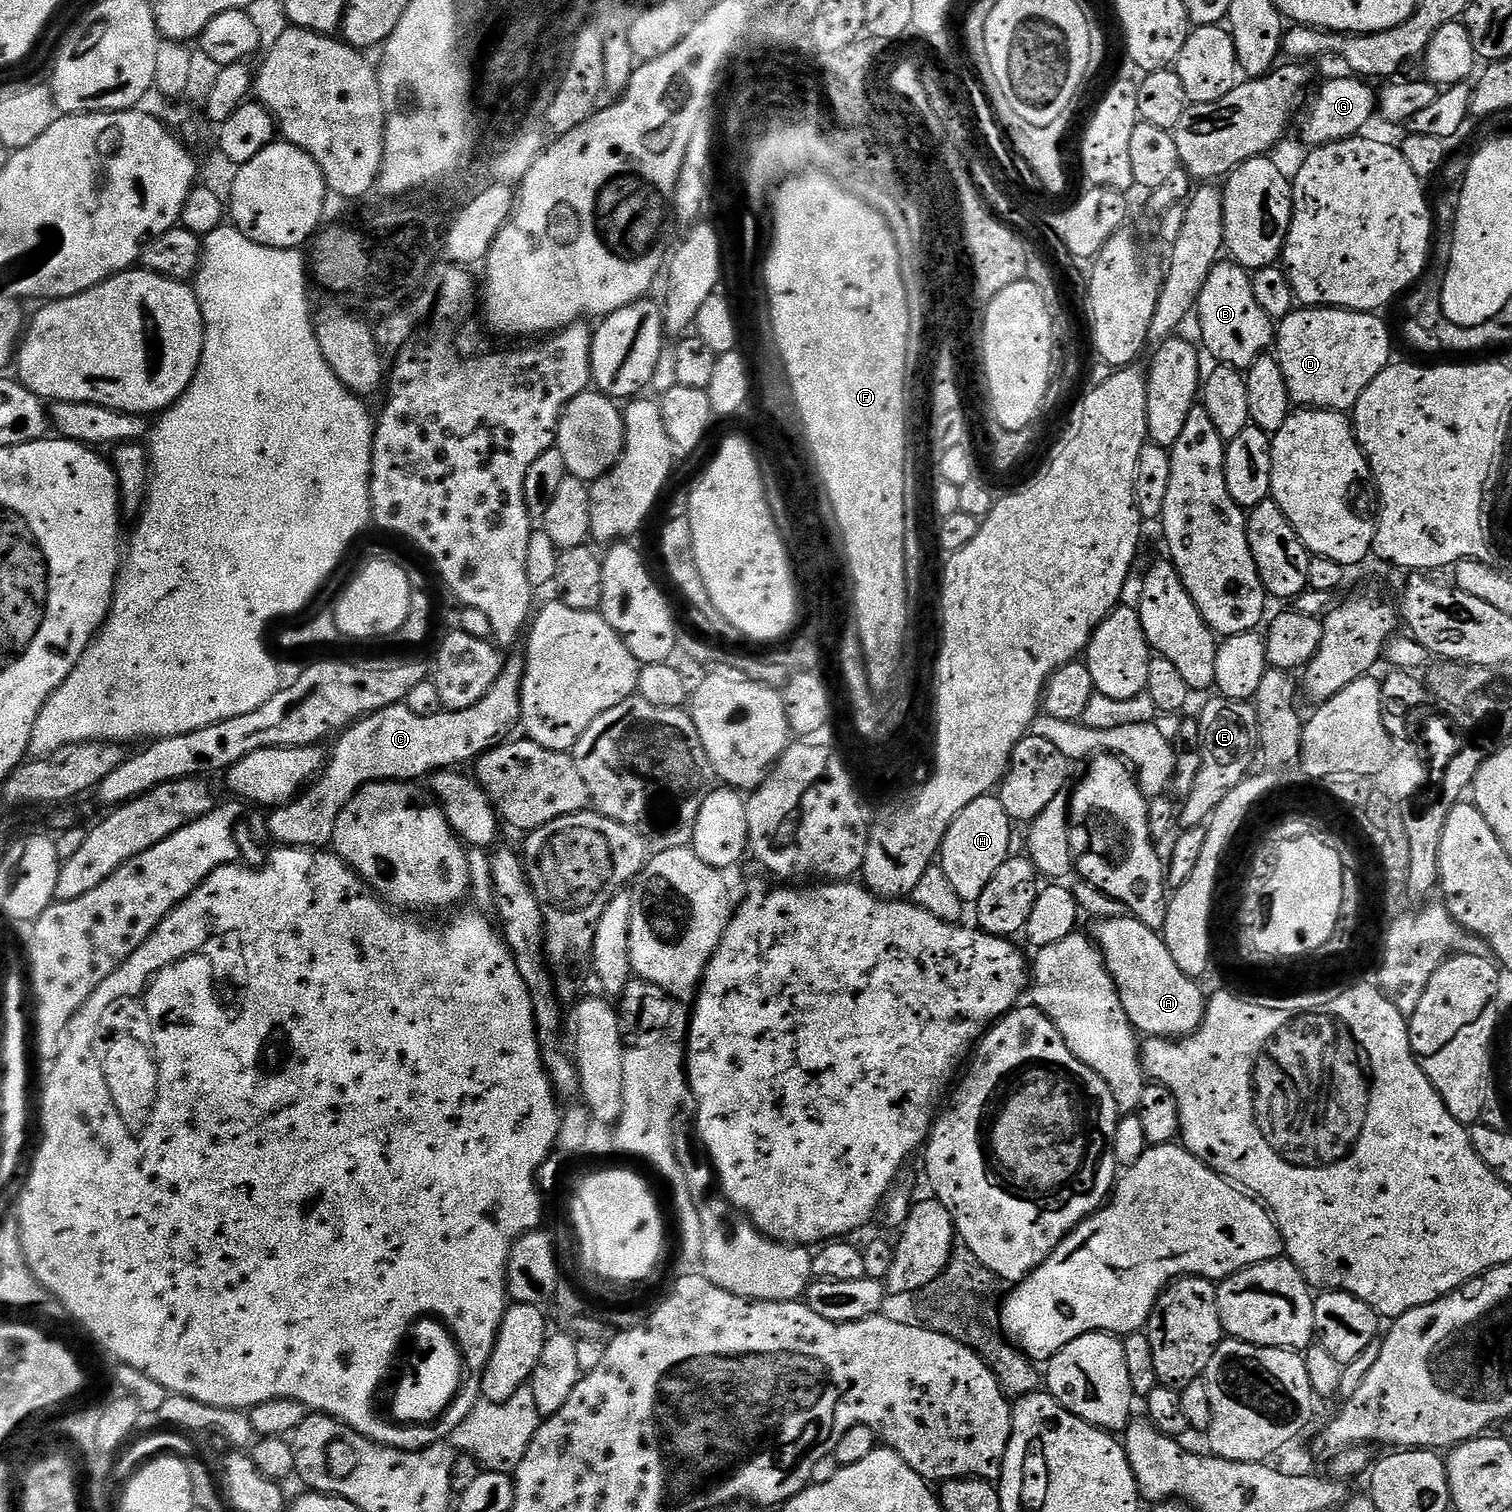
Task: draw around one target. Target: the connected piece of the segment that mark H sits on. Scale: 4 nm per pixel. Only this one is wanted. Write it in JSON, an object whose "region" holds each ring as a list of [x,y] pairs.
{"region":[[[992,794],[970,802],[970,806],[954,818],[940,844],[938,867],[946,874],[950,886],[954,886],[954,894],[958,894],[960,900],[974,902],[979,898],[998,866],[1008,860],[1013,851],[1012,828],[1014,821],[1006,814],[999,798]]]}

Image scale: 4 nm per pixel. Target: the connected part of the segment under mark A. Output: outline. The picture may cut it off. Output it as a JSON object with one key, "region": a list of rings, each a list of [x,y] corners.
{"region":[[[1123,914],[1124,916],[1116,916],[1113,920],[1100,920],[1096,924],[1096,932],[1094,931],[1094,943],[1099,948],[1102,955],[1104,955],[1104,964],[1108,967],[1108,973],[1112,975],[1112,981],[1116,983],[1116,988],[1120,991],[1122,998],[1122,1006],[1126,1010],[1126,1014],[1130,1018],[1132,1027],[1136,1029],[1137,1033],[1143,1034],[1148,1038],[1183,1038],[1190,1035],[1191,1032],[1196,1031],[1204,1020],[1204,1006],[1206,1003],[1206,992],[1199,988],[1197,981],[1191,976],[1182,974],[1182,970],[1178,970],[1178,962],[1174,962],[1174,958],[1170,958],[1170,950],[1166,946],[1163,935],[1157,929],[1146,926],[1137,920],[1131,914]]]}

